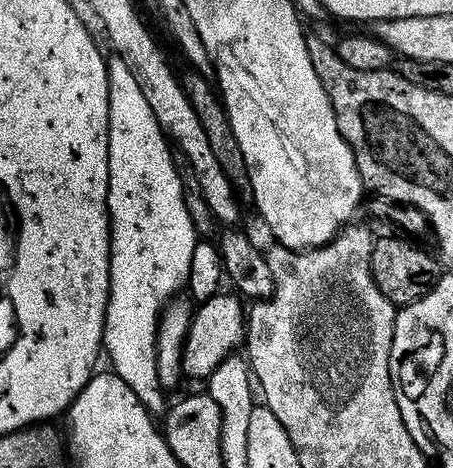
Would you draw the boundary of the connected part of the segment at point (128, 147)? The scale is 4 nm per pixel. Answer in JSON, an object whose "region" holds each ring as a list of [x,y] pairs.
{"region":[[[111,55],[106,62],[108,70],[108,198],[110,211],[110,301],[106,303],[106,325],[102,331],[104,356],[110,359],[109,367],[140,398],[151,414],[165,413],[167,393],[157,376],[157,336],[159,317],[171,298],[183,291],[192,266],[193,248],[196,243],[194,224],[184,206],[179,175],[173,166],[173,151],[165,132],[152,114],[136,77],[124,58]]]}

